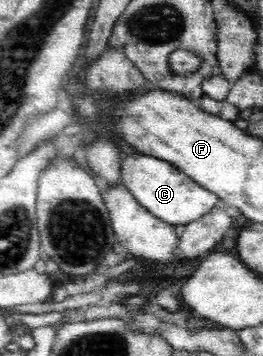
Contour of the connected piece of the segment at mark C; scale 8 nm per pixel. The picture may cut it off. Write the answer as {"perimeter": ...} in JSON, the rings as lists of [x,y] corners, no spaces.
{"perimeter":[[[130,154],[123,159],[120,183],[129,189],[138,203],[150,214],[173,226],[200,220],[200,217],[209,213],[219,200],[215,193],[196,183],[174,164],[144,154]]]}

